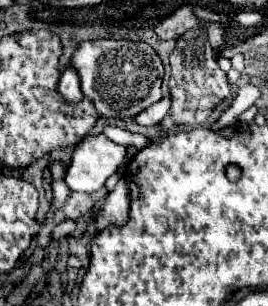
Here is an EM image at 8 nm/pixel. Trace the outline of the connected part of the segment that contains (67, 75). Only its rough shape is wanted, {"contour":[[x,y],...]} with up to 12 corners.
{"contour":[[71,66],[59,80],[67,102],[83,98],[79,74]]}

